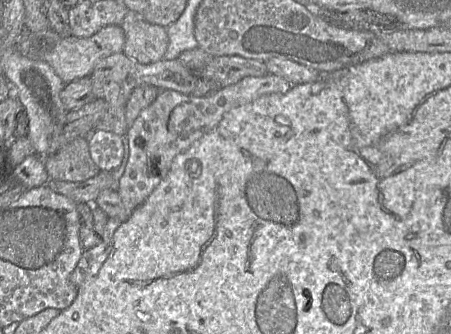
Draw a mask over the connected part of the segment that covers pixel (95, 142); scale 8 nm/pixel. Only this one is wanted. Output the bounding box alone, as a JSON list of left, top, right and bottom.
[87,130,123,172]

